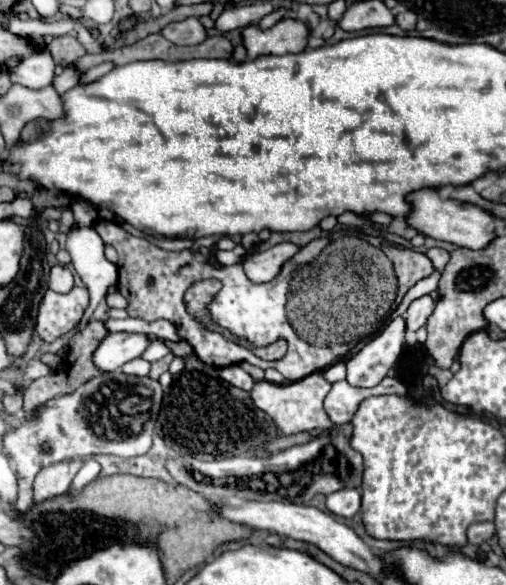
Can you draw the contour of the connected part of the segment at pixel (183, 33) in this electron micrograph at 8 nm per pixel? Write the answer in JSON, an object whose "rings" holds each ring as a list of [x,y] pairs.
{"rings":[[[188,17],[184,21],[168,23],[162,29],[162,35],[176,45],[198,45],[200,41],[206,39],[206,31],[196,17]]]}

